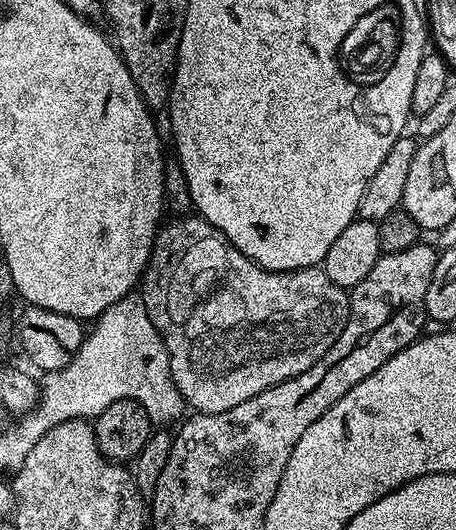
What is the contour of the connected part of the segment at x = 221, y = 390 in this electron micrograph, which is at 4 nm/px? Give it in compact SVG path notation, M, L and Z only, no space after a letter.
M181 215L173 222L162 224L157 231L157 238L153 244L153 253L149 256L149 266L139 282L139 296L147 307L147 315L151 315L151 323L159 331L165 349L169 352L169 370L173 376L175 387L181 393L181 400L190 410L199 413L218 413L231 411L231 407L239 407L239 403L247 403L255 395L307 371L320 357L325 354L327 347L339 339L343 327L349 322L350 294L340 289L331 279L327 279L324 268L292 269L286 273L276 273L270 269L259 267L247 255L243 255L222 235L211 223L207 223L199 215Z

